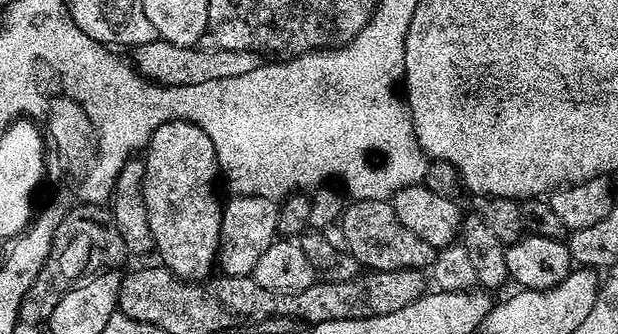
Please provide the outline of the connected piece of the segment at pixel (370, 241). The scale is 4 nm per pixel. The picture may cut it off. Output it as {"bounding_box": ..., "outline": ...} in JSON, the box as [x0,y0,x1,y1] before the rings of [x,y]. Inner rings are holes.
{"bounding_box":[340,199,436,271],"outline":[[[356,199],[347,202],[340,222],[346,251],[363,268],[371,271],[422,271],[434,264],[436,249],[400,225],[393,206],[385,199]]]}

